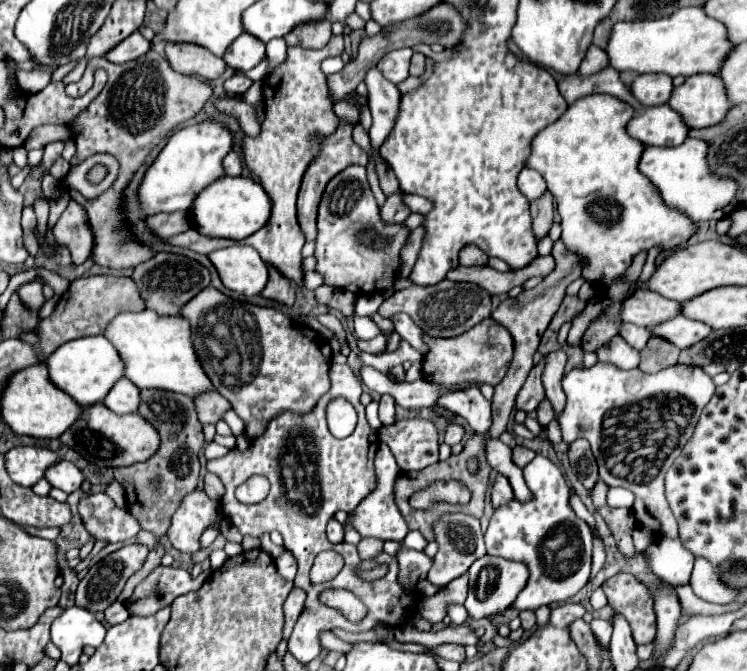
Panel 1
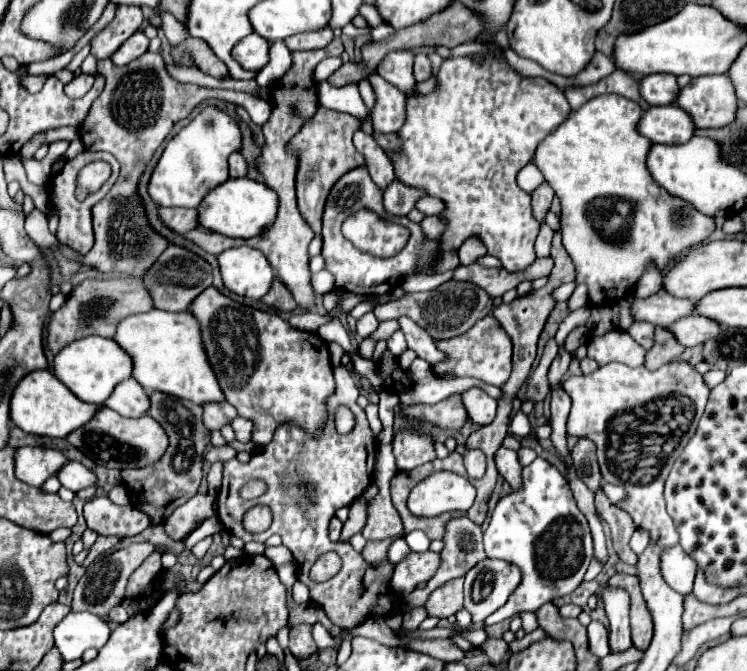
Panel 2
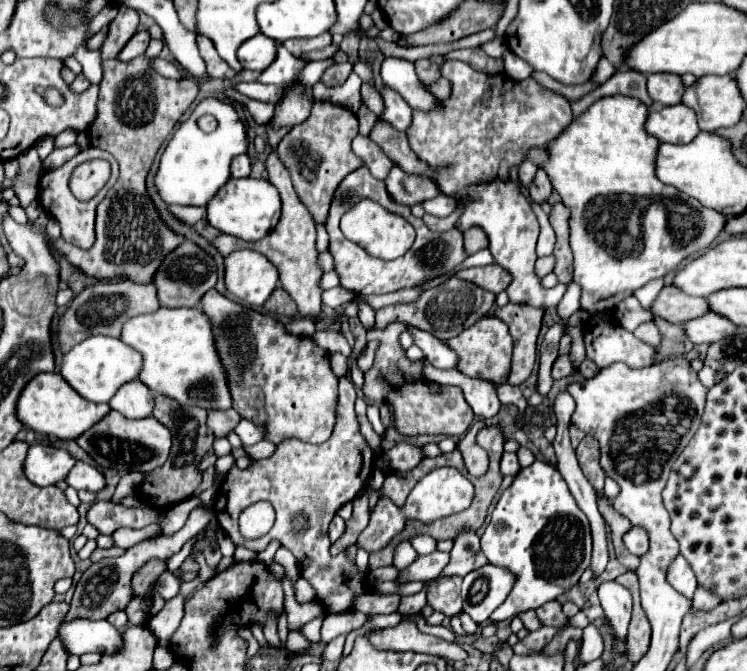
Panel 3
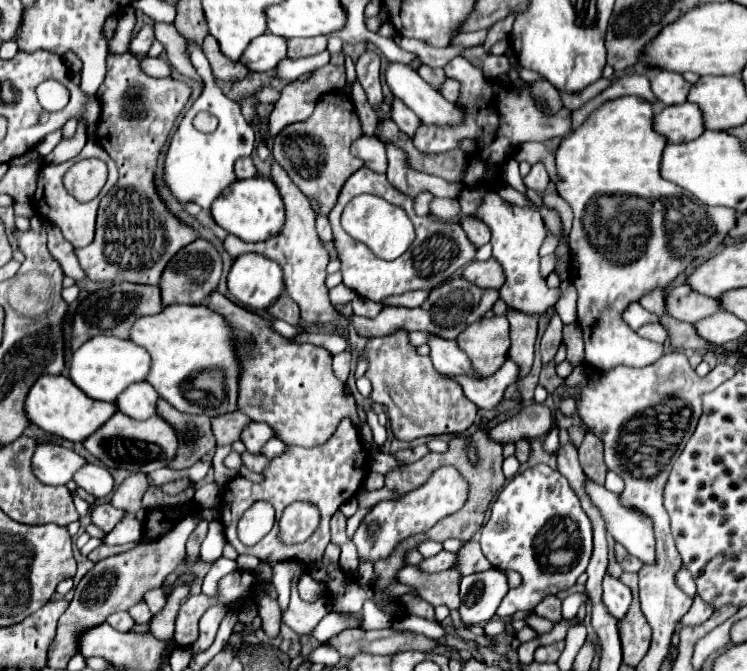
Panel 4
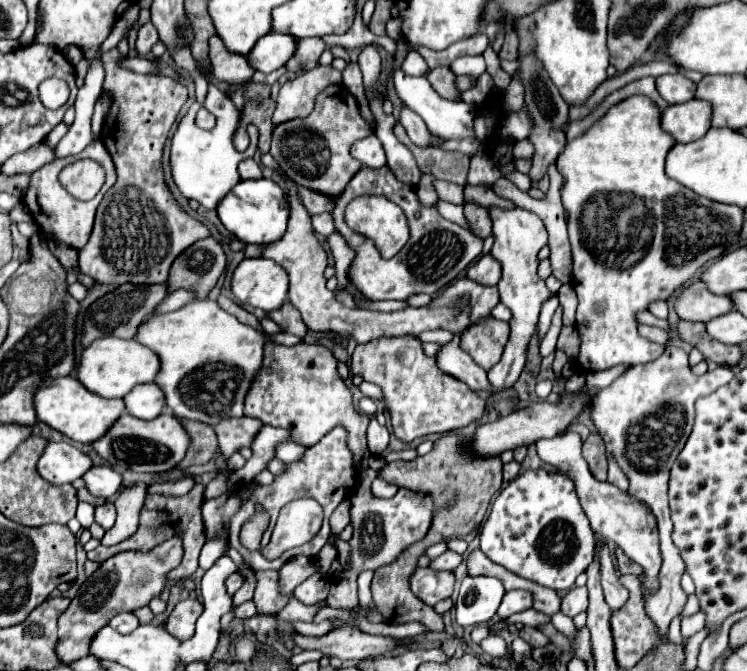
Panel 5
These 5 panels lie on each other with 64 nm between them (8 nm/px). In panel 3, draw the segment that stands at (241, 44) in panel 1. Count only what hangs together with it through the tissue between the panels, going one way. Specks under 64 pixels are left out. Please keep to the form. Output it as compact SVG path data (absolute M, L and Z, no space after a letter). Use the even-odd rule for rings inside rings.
M258 34L240 46L238 60L244 70L264 72L276 60L276 54L278 54L278 42L264 34Z

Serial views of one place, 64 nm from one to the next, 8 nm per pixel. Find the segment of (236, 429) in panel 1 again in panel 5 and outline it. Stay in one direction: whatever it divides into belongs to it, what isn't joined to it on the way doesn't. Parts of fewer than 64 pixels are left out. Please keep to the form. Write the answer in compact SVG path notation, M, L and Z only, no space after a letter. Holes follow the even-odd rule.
M262 426L262 430L256 434L252 444L252 458L246 462L242 470L234 470L232 478L228 480L228 488L234 492L240 484L252 482L262 470L268 468L268 462L276 456L276 446L282 442L292 442L292 434L284 428L274 426Z

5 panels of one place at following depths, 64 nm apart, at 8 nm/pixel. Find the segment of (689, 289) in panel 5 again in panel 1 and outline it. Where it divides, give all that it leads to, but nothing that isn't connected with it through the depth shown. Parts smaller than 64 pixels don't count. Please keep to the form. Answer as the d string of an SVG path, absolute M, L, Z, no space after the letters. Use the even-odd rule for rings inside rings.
M636 290L622 302L622 320L638 326L654 328L678 316L680 310L682 310L682 304L676 300L668 300L658 292Z

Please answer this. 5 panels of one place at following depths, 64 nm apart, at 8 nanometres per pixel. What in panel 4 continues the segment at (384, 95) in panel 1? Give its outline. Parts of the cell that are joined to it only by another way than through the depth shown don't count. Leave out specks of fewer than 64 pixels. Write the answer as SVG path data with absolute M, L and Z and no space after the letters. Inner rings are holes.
M398 98L394 100L394 106L392 106L392 120L410 138L414 138L414 134L416 134L416 130L420 126L420 118L402 100L398 100Z

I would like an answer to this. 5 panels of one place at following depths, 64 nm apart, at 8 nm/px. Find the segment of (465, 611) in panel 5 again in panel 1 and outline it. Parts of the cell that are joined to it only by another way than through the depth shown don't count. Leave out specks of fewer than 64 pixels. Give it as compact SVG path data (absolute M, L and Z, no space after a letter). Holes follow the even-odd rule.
M484 556L470 566L468 576L470 576L468 598L466 598L464 606L472 620L482 620L490 614L506 610L508 604L512 604L512 600L518 596L518 592L524 588L526 580L528 580L528 568L520 562L512 562L512 560L504 560L504 558L496 558L496 556Z

